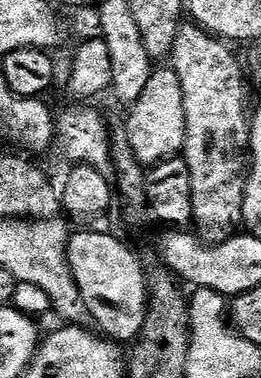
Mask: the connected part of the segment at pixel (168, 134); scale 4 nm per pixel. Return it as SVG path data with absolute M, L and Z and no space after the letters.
M164 65L153 70L142 97L127 108L126 122L130 133L130 145L134 148L134 157L145 165L155 165L167 159L177 158L184 150L186 141L186 108L182 101L182 81L171 66Z

